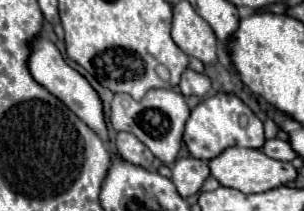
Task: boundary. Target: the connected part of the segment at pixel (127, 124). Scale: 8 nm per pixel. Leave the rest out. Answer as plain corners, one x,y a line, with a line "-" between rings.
151,89
141,101
135,101
127,93
117,93
111,101
111,125
117,131
135,133
135,137
139,137
139,141
143,141
165,165
171,165
177,159
187,115
185,97
171,89

